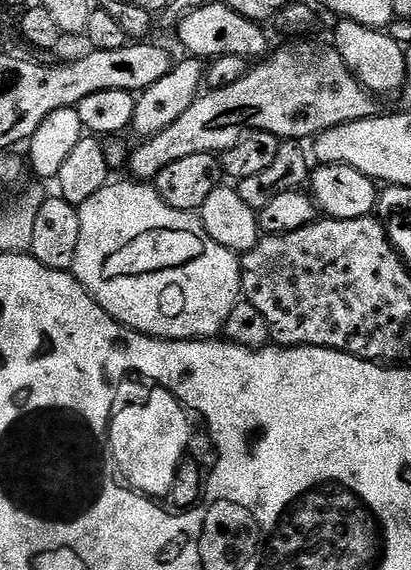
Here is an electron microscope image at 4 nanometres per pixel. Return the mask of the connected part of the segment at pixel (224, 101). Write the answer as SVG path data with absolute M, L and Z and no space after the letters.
M293 40L290 46L282 50L274 49L264 60L258 61L257 66L250 69L235 84L227 88L209 90L202 93L200 98L170 124L155 136L144 139L141 147L129 158L129 166L133 169L132 177L137 180L156 179L167 164L175 164L175 160L183 160L183 156L196 154L220 155L227 148L231 148L240 140L242 134L248 130L262 130L271 132L276 138L282 140L308 140L316 139L324 130L342 126L348 122L358 122L364 118L374 117L378 113L378 99L370 95L361 82L343 64L343 56L334 50L332 45L320 46L317 42L303 42L307 40Z

